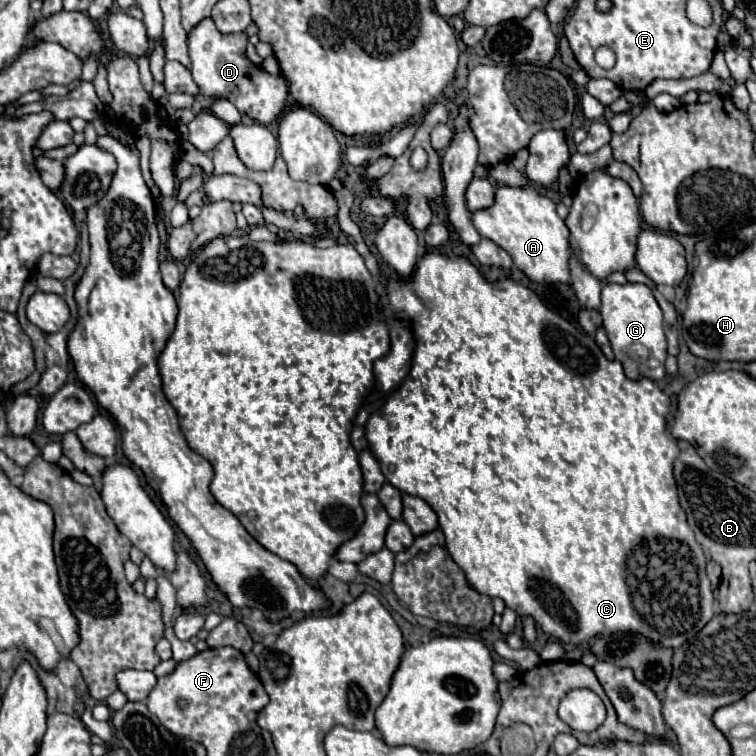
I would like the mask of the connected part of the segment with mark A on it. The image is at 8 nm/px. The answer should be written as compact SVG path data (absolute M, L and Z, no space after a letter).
M498 185L494 191L494 203L486 209L472 211L472 223L482 237L488 237L500 245L512 257L514 265L532 281L570 283L568 227L558 217L554 201L540 195L532 185Z

